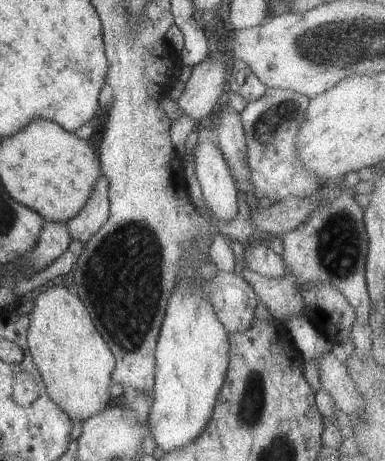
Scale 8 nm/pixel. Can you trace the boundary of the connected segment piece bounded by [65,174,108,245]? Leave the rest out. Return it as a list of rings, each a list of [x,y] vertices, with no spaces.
[[[100,174],[81,210],[65,223],[70,240],[85,244],[108,215],[107,179]]]

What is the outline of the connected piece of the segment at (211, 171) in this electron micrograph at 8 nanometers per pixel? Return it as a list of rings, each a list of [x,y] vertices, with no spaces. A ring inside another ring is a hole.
[[[201,128],[198,131],[192,160],[195,178],[199,181],[204,203],[212,216],[223,222],[233,220],[237,214],[235,194],[238,190],[211,130]]]

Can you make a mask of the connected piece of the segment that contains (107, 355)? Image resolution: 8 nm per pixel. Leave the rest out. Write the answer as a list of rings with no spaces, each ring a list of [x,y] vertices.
[[[63,285],[49,287],[45,292],[39,293],[33,302],[33,309],[28,314],[26,343],[33,364],[44,382],[46,395],[71,421],[84,421],[106,408],[110,399],[109,382],[111,383],[110,374],[114,367],[113,353],[93,328],[94,324],[80,298],[69,293]]]

